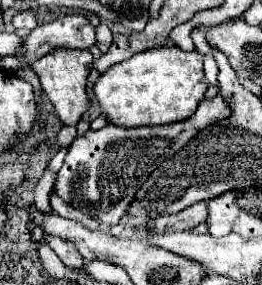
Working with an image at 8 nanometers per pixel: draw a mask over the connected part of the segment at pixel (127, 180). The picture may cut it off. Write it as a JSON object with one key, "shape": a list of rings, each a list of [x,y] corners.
{"shape":[[[212,54],[204,56],[204,74],[206,80],[218,88],[218,94],[214,98],[204,98],[196,112],[186,120],[140,128],[120,128],[108,124],[102,130],[88,130],[84,136],[78,136],[72,142],[62,168],[58,170],[54,192],[64,202],[76,206],[80,212],[90,214],[106,226],[116,226],[138,188],[162,162],[182,150],[200,130],[204,130],[204,126],[210,126],[212,122],[224,122],[224,118],[232,116],[232,108],[228,108],[228,102],[224,102],[220,92],[218,68]]]}

